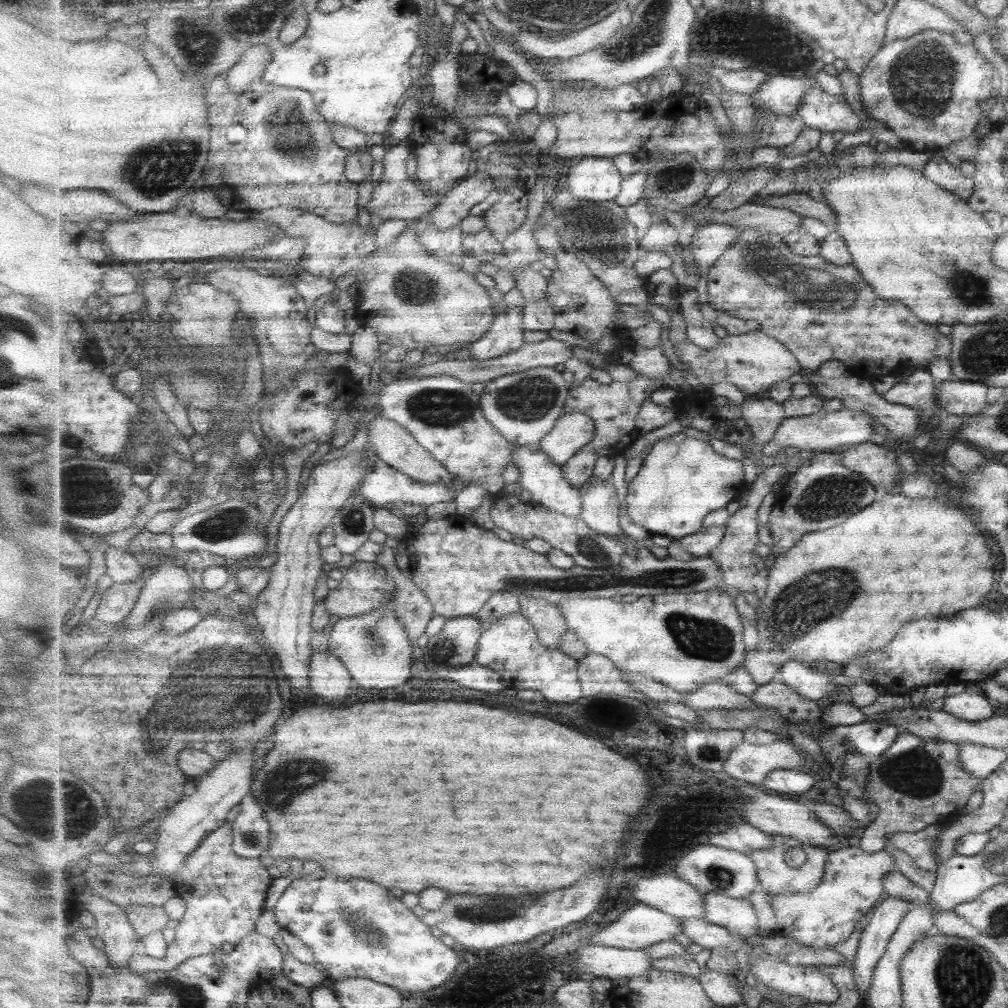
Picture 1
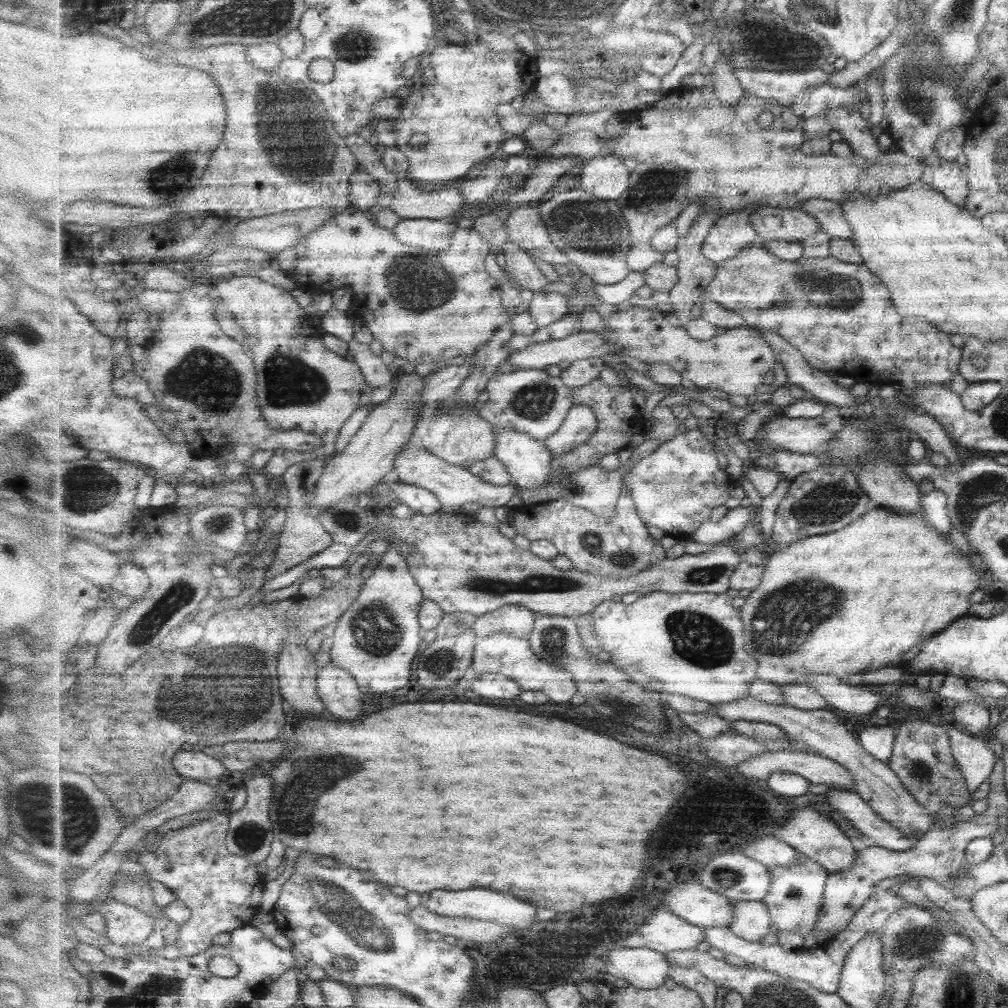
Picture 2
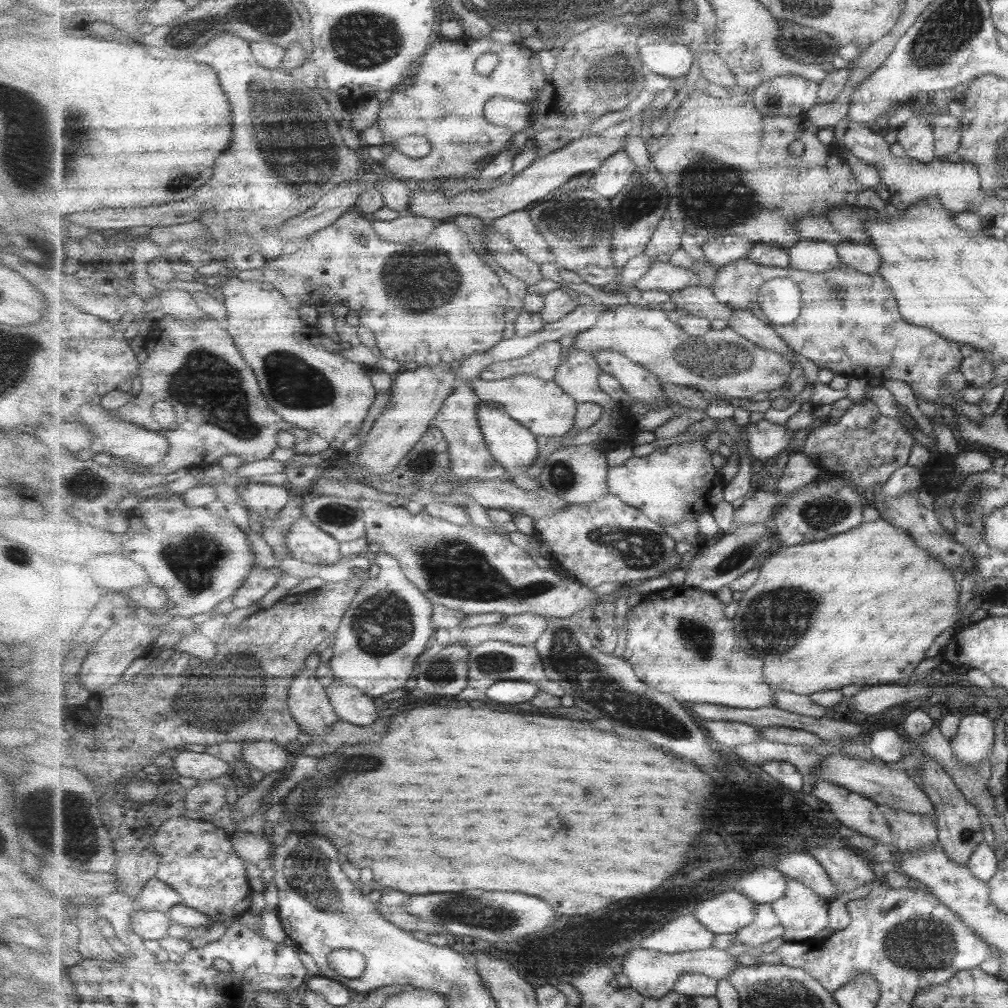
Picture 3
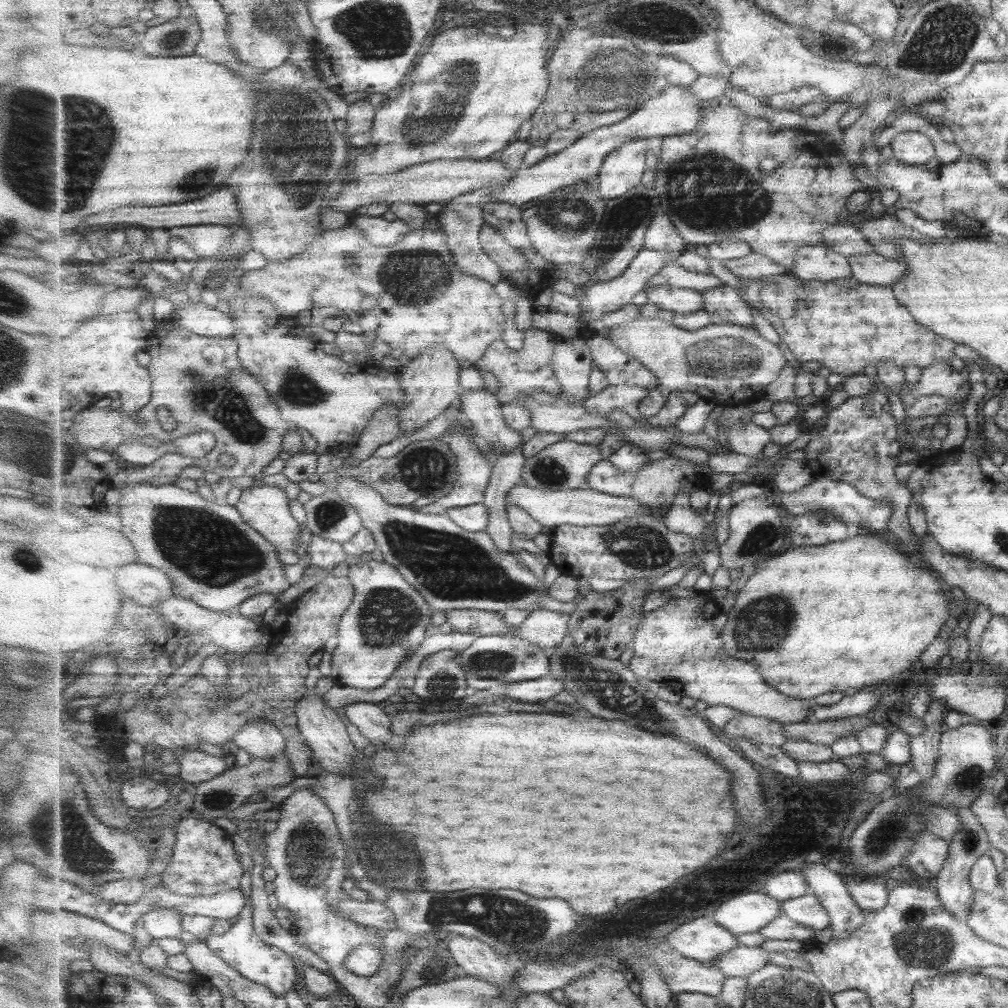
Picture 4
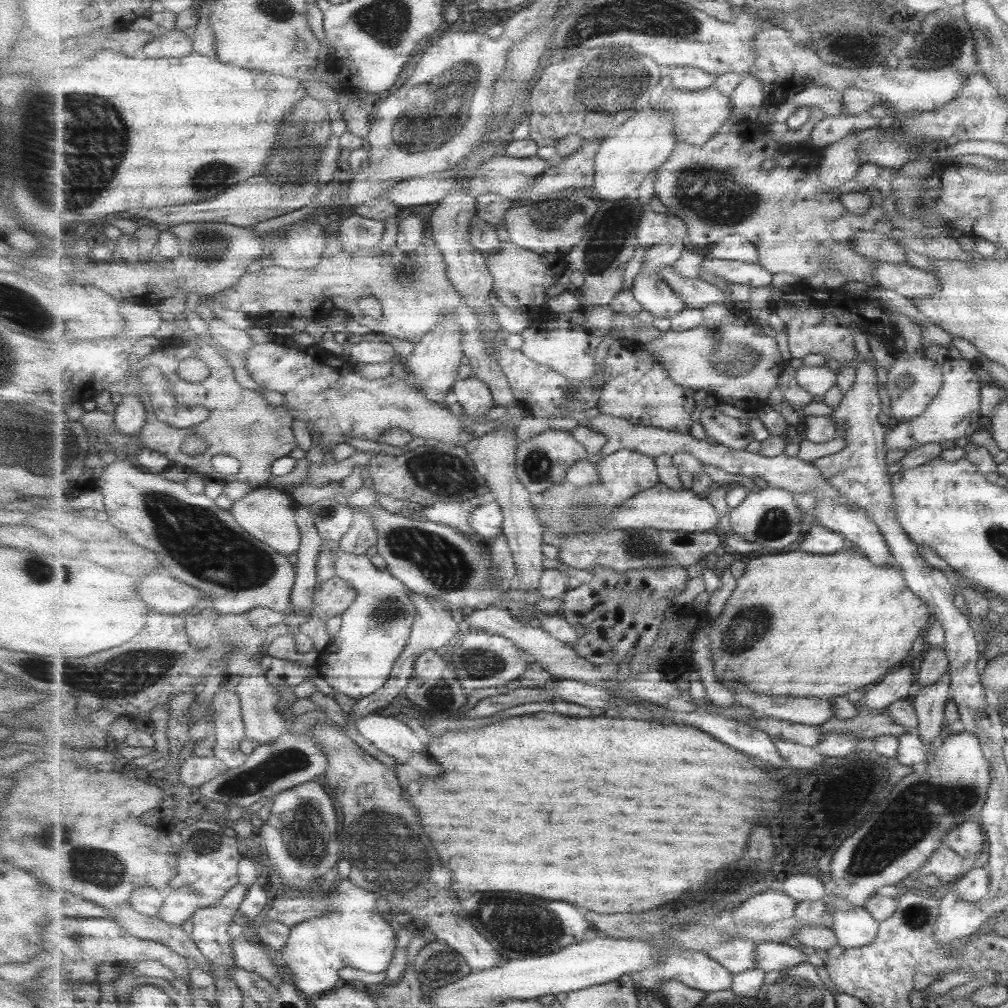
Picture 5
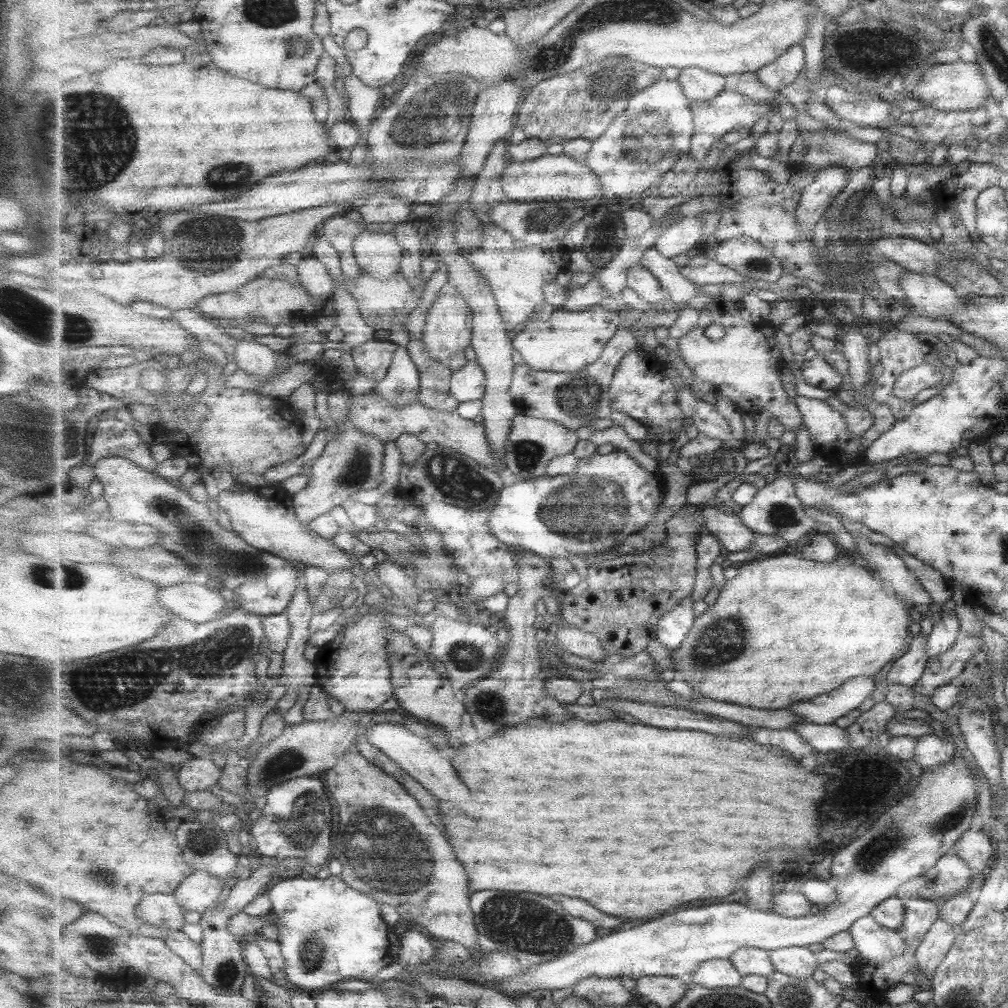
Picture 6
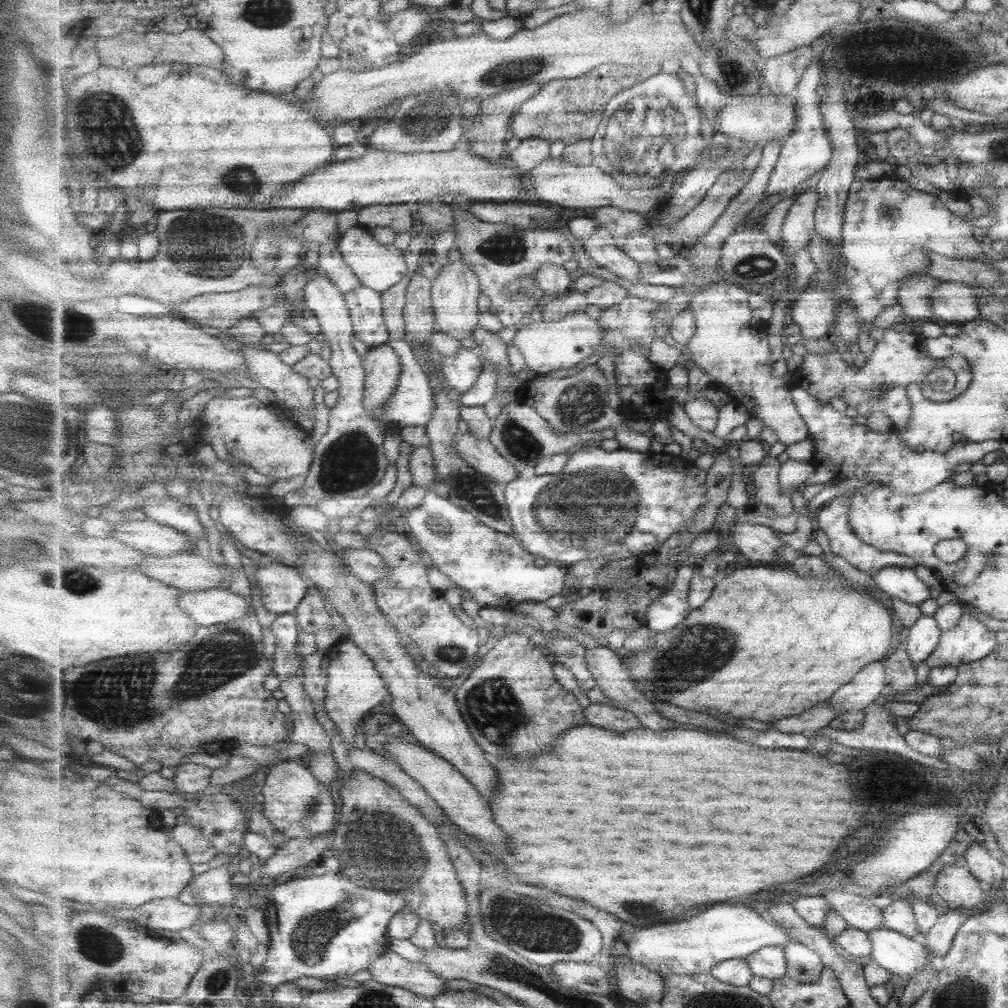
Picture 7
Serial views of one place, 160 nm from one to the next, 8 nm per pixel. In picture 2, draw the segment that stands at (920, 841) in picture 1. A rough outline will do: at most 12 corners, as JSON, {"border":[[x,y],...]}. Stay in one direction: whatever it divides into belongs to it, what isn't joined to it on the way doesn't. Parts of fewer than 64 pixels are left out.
{"border":[[831,788],[831,808],[877,846],[906,851],[919,840],[883,820],[859,794]]}

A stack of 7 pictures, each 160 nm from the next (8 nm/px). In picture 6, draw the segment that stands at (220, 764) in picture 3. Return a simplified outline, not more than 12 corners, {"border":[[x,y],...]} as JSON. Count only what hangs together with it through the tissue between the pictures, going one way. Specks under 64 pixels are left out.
{"border":[[189,758],[178,772],[185,791],[211,790],[223,769],[209,758]]}

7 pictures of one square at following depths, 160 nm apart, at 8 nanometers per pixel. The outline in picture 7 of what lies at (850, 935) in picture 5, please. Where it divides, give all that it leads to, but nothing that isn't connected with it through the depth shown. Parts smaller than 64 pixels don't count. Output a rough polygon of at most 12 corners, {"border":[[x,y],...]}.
{"border":[[885,927],[867,934],[871,960],[908,982],[928,964],[922,939]]}

